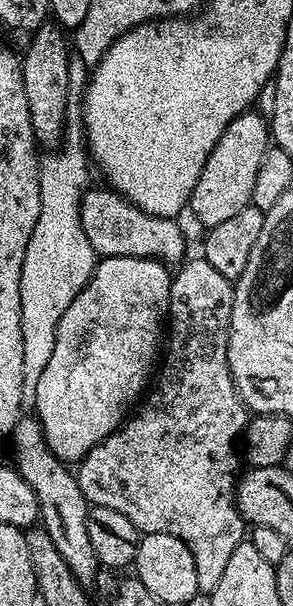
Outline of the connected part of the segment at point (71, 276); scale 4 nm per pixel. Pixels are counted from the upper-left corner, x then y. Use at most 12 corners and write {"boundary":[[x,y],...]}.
{"boundary":[[80,120],[40,158],[21,276],[22,410],[99,260]]}

